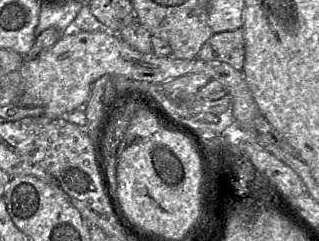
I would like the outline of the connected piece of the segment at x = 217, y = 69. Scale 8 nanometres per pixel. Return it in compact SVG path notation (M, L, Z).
M80 31L69 36L62 36L59 41L45 53L40 54L34 59L24 59L21 66L23 91L20 96L19 105L42 107L44 114L41 116L60 118L62 114L71 112L81 105L86 106L93 84L98 78L106 74L112 77L127 77L152 84L161 84L187 74L206 74L210 79L215 79L222 83L231 94L233 98L234 120L240 127L244 129L255 129L255 119L262 114L251 94L243 71L238 71L225 62L205 61L197 57L191 60L184 60L171 56L158 56L154 53L143 54L124 43L118 34L110 31Z

